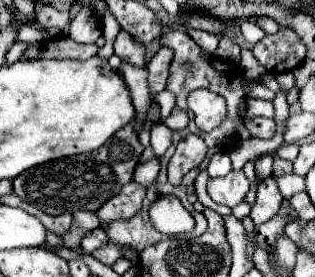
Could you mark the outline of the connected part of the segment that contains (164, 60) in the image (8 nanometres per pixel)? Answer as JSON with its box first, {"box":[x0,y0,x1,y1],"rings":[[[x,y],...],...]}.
{"box":[148,46,174,94],"rings":[[[164,46],[150,60],[150,64],[148,64],[148,72],[150,72],[150,76],[148,76],[150,94],[156,94],[156,92],[160,92],[160,90],[166,88],[166,80],[168,80],[172,58],[174,58],[174,50],[170,50],[170,48]]]}

